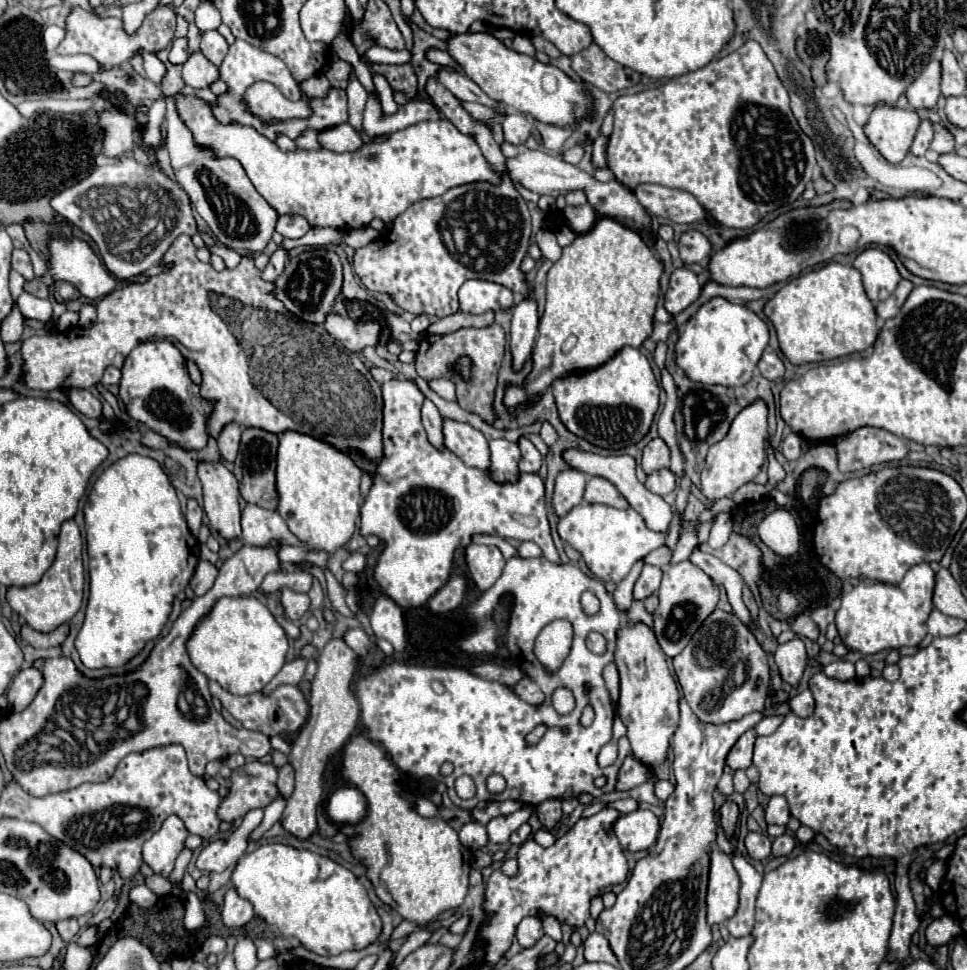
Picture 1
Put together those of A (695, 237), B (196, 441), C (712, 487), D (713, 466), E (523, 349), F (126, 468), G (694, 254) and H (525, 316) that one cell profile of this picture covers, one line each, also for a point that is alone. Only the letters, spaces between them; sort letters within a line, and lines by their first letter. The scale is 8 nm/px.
A G
B
C D
E H
F

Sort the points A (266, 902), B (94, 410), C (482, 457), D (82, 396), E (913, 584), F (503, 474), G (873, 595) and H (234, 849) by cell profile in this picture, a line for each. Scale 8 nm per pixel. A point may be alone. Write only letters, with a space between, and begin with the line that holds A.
A
B D
C
E G
F
H

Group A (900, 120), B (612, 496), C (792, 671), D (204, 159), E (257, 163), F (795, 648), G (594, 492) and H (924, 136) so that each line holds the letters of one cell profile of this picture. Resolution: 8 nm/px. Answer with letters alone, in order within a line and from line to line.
A
B G
C F
D
E
H

